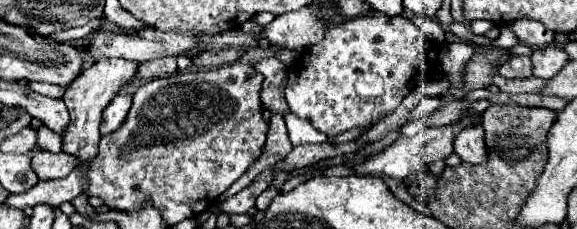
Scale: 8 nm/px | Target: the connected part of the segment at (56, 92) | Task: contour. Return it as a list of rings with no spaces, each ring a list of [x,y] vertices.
[[[30,82],[30,88],[38,94],[50,96],[50,98],[62,98],[66,92],[64,86],[54,86],[54,84],[46,84],[46,82]]]

